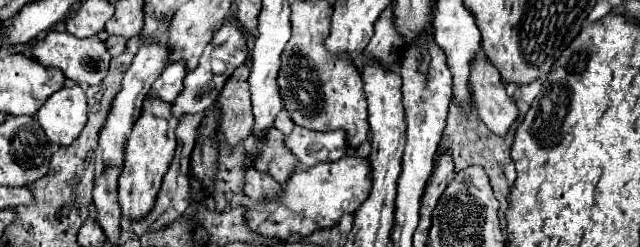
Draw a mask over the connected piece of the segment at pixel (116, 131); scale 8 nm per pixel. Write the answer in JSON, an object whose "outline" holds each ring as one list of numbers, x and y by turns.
{"outline":[[151,43,151,45,141,45,129,71,125,73,123,81,121,81,121,91,117,93,117,97,113,99,111,111,107,115,107,121,99,133,99,147,103,153,103,163,113,163,117,167,123,167,123,147,125,147,125,137,131,133,133,123,137,121,139,113,141,113,141,103,147,97,147,93,151,91,153,81,163,73,163,69,169,65,169,55,171,55,171,45,169,43]]}

